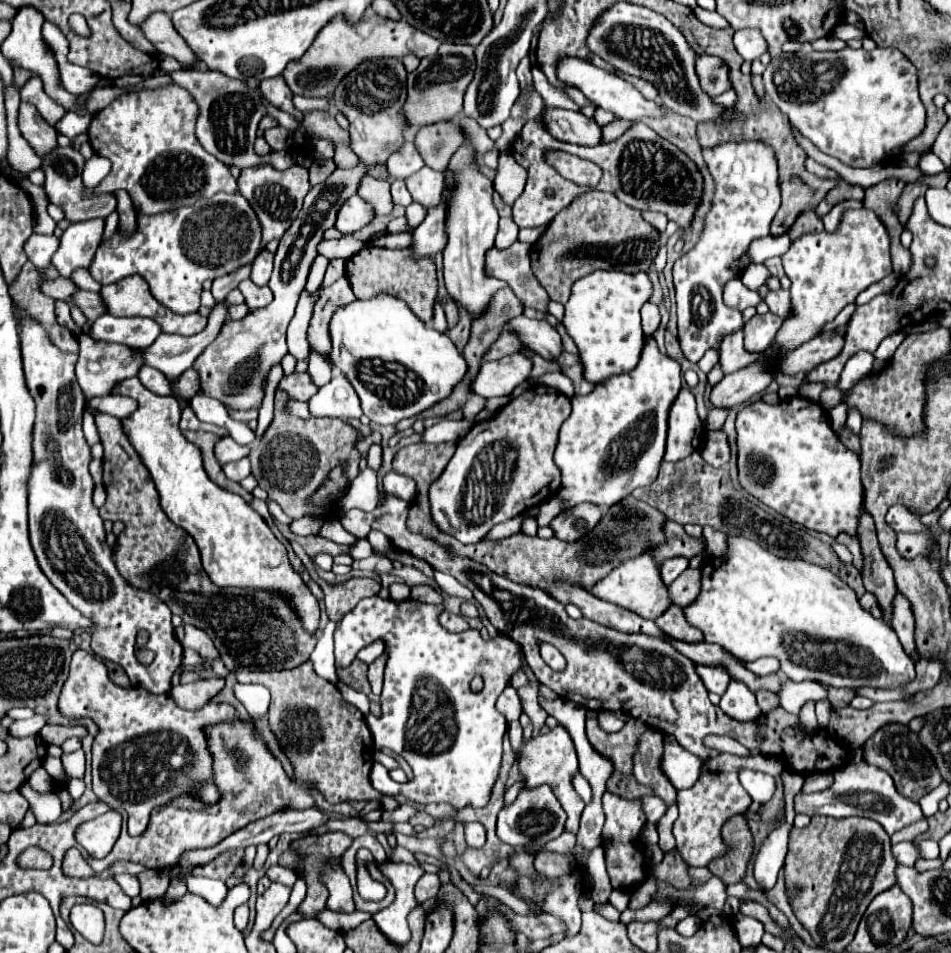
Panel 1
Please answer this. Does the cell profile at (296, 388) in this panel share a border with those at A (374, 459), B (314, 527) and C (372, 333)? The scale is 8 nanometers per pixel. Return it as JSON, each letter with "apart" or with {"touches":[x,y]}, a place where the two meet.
{"A":"apart","B":"apart","C":"apart"}

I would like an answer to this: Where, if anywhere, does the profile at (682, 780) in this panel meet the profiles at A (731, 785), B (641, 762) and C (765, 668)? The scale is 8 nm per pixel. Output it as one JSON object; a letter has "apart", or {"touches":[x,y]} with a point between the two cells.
{"A":{"touches":[695,780]},"B":{"touches":[661,770]},"C":"apart"}

